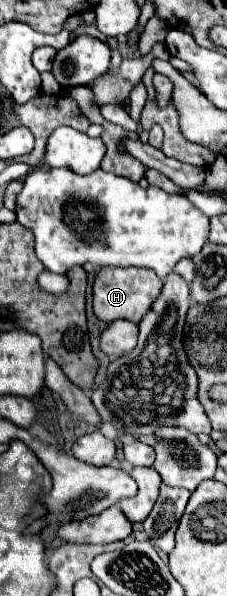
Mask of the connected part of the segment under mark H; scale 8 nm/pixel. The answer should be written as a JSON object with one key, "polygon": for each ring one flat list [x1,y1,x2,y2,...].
{"polygon":[[102,266,94,278,94,314,106,324,118,318,126,318,138,324,144,312,148,312,148,308,152,306,152,300,160,294,160,288,162,280,152,270]]}

